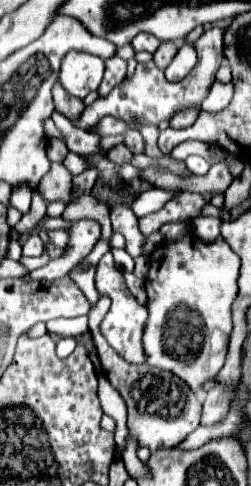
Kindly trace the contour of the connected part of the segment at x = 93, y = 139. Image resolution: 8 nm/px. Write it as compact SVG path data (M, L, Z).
M57 110L53 112L51 118L53 118L55 126L67 136L67 148L71 152L77 152L81 156L85 156L85 154L107 156L107 150L101 150L101 136L95 136L95 134L89 134L87 130L75 128L67 118L57 114Z

